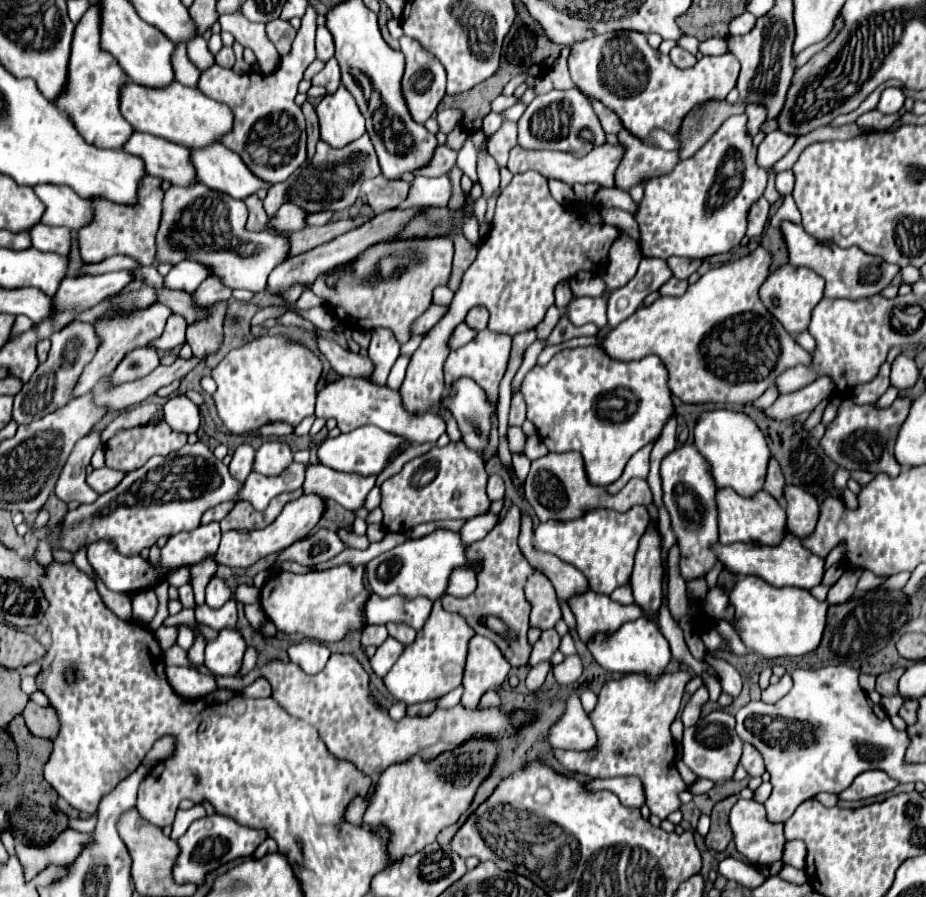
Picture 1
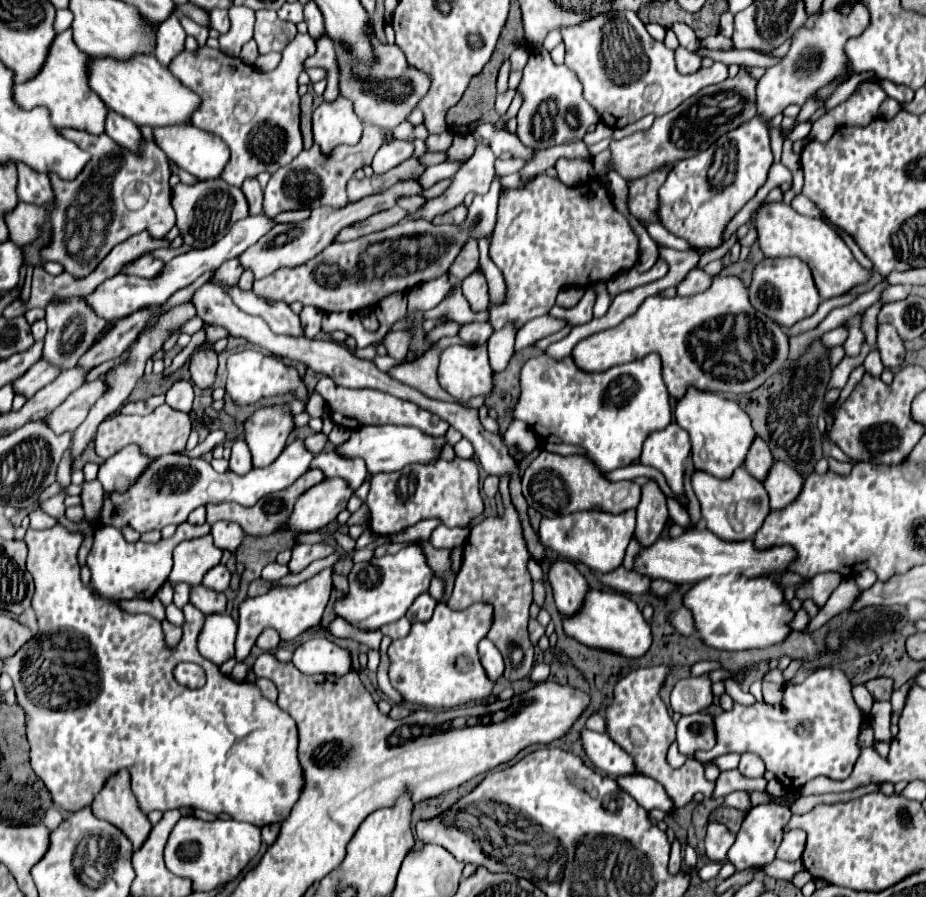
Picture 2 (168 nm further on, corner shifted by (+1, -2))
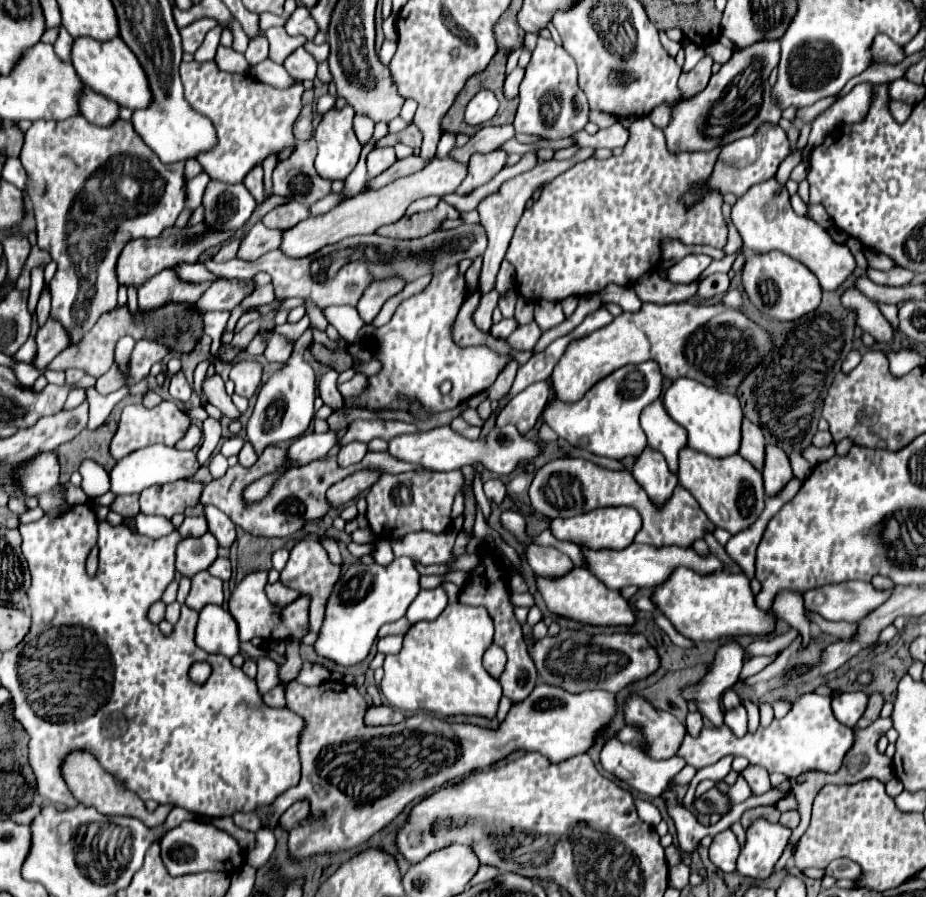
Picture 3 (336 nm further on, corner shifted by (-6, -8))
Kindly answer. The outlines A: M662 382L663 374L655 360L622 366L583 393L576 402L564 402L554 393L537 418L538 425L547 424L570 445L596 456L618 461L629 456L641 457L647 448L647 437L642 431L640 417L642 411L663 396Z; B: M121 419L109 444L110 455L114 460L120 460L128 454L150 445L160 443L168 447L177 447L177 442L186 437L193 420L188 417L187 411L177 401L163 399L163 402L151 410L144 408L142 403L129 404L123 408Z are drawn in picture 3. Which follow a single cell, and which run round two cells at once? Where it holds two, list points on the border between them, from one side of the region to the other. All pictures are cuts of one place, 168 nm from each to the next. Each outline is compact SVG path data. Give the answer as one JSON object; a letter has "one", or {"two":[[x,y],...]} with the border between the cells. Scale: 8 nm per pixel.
{"A":"one","B":"one"}

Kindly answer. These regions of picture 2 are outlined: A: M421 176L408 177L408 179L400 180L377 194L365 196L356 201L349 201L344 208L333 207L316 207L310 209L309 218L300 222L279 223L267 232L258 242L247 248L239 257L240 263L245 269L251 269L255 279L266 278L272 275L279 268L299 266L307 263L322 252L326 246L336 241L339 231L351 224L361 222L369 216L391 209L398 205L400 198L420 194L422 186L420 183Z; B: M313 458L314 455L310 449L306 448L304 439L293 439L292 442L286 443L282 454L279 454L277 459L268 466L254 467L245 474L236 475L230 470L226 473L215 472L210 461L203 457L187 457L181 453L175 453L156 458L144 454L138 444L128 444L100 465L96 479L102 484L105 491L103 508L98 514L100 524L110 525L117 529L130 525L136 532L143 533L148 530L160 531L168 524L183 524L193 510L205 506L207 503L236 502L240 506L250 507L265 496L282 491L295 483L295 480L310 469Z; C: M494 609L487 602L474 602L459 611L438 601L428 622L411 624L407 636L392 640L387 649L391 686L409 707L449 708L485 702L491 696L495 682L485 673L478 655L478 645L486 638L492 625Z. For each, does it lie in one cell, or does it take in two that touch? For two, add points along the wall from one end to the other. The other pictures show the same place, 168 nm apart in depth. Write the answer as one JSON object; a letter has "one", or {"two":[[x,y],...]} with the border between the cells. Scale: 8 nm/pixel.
{"A":"one","B":{"two":[[156,459],[125,491],[105,493]]},"C":"one"}

